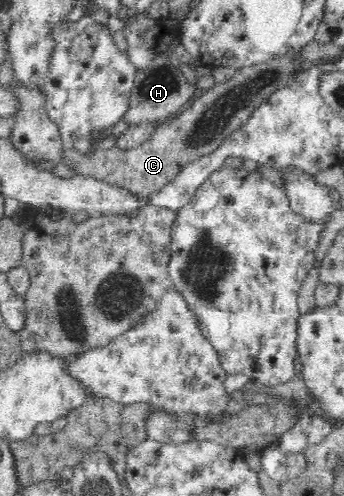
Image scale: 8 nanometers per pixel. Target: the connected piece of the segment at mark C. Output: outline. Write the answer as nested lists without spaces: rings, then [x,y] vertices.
[[[302,49],[239,69],[230,81],[210,87],[199,99],[188,104],[171,123],[156,125],[147,141],[130,153],[99,148],[90,160],[79,157],[79,172],[82,176],[103,180],[106,185],[145,198],[150,207],[159,207],[151,205],[151,197],[171,183],[184,165],[220,148],[234,131],[240,130],[251,119],[257,107],[293,81],[293,77],[303,69],[299,57]]]

